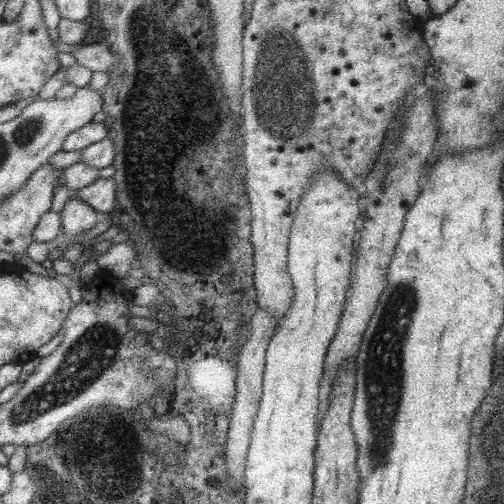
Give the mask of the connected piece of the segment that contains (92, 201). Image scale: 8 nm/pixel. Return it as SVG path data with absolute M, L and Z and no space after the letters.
M114 177L95 180L90 186L70 191L75 198L79 198L92 206L98 212L112 212L116 206L116 180Z

